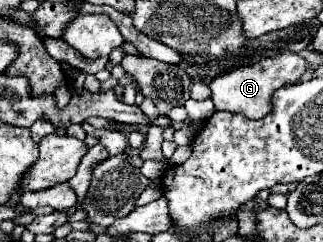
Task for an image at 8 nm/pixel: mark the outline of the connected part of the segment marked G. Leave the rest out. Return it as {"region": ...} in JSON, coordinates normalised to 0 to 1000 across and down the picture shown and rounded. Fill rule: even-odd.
{"region":[[[870,215],[845,240],[814,240],[808,256],[783,264],[783,273],[746,273],[746,281],[721,281],[709,298],[690,298],[678,314],[666,314],[647,347],[653,364],[653,413],[666,421],[672,455],[709,455],[709,463],[740,463],[765,488],[814,488],[833,463],[833,413],[839,388],[864,364],[864,355],[889,355],[907,347],[932,322],[932,306],[944,298],[944,248],[913,223],[913,215]]]}

